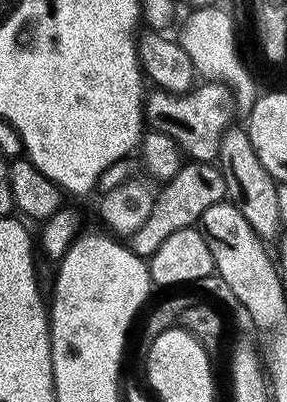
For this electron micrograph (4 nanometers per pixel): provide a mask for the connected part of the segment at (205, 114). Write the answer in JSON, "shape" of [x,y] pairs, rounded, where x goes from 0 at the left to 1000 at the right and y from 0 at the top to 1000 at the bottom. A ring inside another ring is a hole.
{"shape":[[[711,201],[634,234],[540,219],[505,244],[509,311],[530,326],[564,331],[620,363],[655,396],[683,403],[746,405],[760,396],[777,333],[808,311],[805,291],[822,291],[822,284],[805,221],[770,204]]]}

